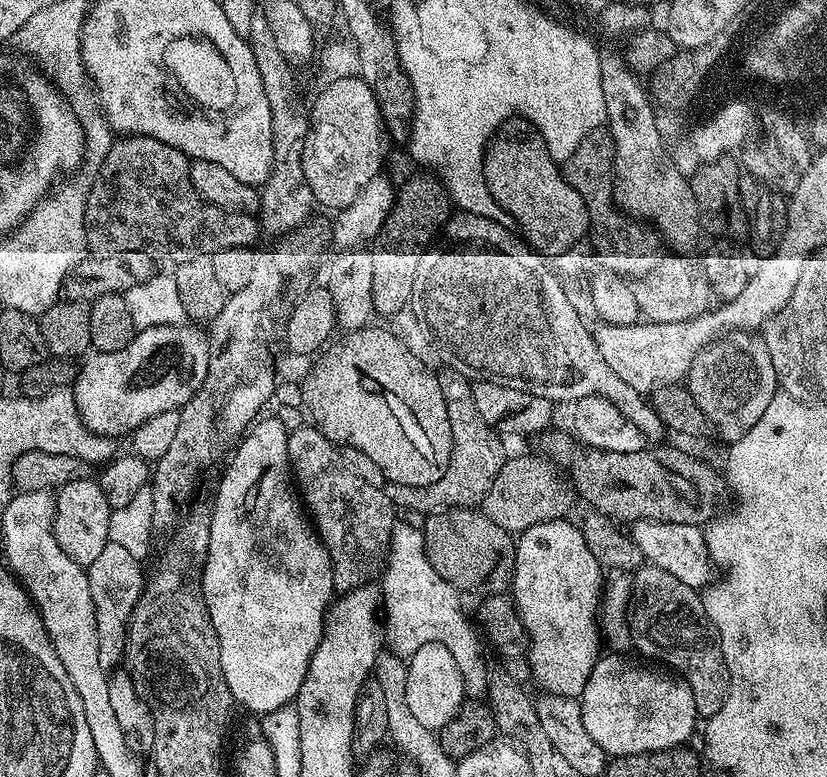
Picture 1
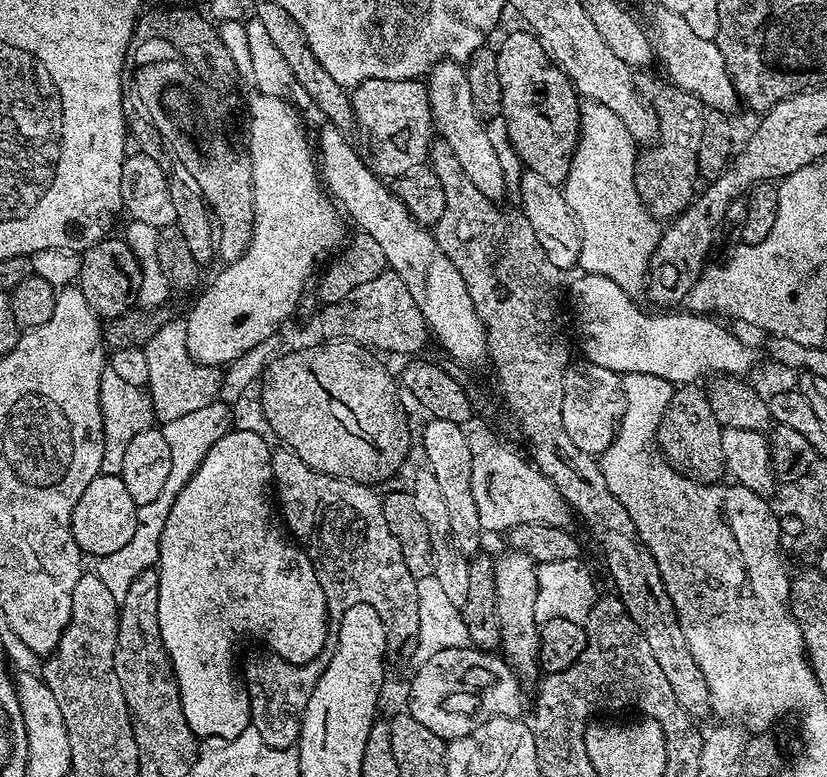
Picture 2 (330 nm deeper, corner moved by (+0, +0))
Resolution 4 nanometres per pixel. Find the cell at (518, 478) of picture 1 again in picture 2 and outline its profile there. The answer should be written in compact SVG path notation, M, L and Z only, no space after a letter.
M699 383L681 384L673 391L660 425L656 427L655 447L662 453L665 463L687 480L715 484L726 472L722 458L722 429L714 418L714 410L710 410L707 391L700 387Z

